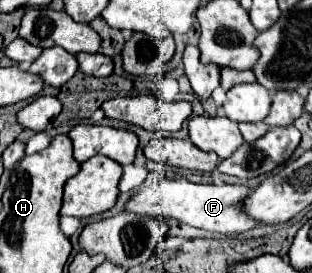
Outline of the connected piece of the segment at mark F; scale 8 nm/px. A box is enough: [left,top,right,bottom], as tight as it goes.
[123,178,257,236]

